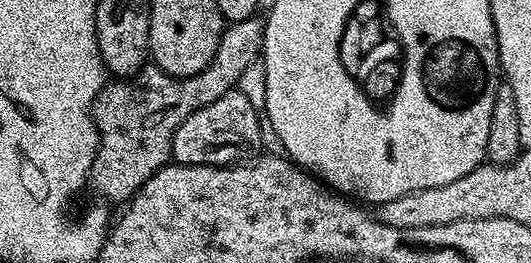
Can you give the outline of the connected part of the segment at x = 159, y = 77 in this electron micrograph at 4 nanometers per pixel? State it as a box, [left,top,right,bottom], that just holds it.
[89,18,264,201]

